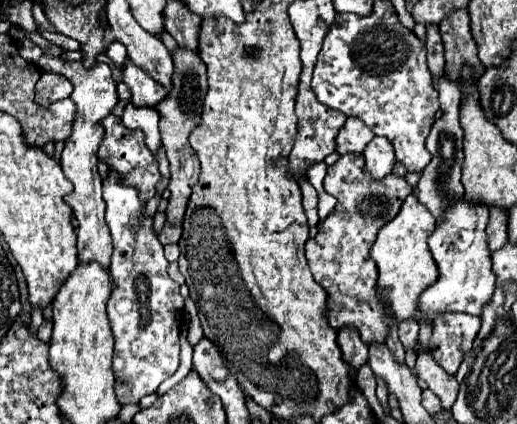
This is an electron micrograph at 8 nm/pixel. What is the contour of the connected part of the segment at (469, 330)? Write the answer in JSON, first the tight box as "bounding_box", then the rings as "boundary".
{"bounding_box":[431,314,481,374],"boundary":[[[439,314],[437,322],[433,322],[431,336],[433,358],[449,374],[457,372],[461,358],[471,350],[479,326],[481,318],[469,314]]]}

